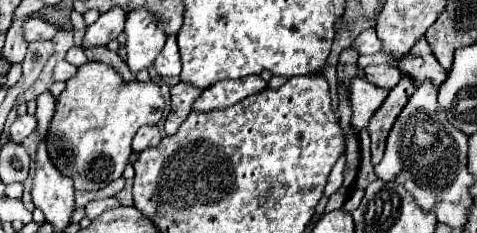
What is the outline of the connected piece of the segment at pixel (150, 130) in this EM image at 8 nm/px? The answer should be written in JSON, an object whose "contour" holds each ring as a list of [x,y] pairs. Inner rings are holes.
{"contour":[[[143,126],[133,138],[133,152],[139,154],[145,148],[155,148],[161,142],[161,132],[157,126]]]}

